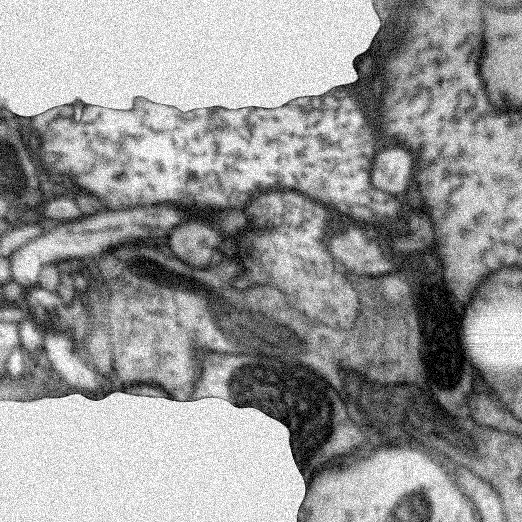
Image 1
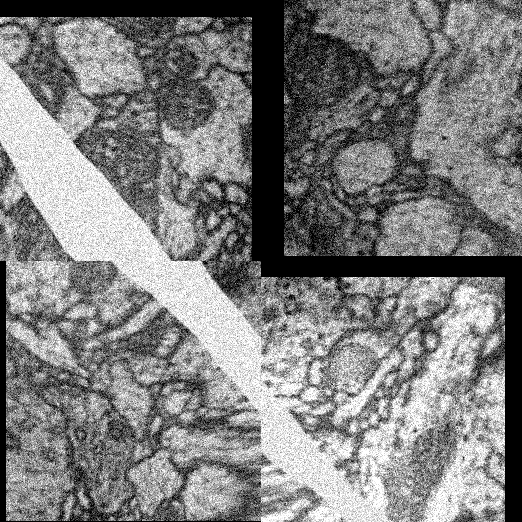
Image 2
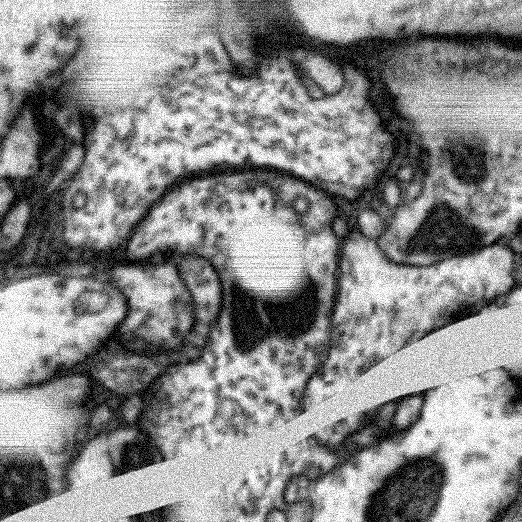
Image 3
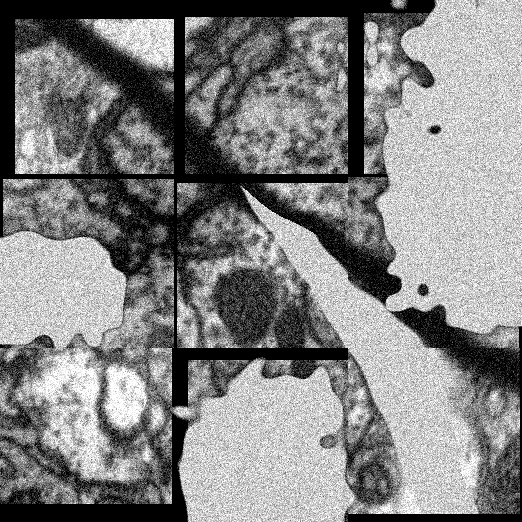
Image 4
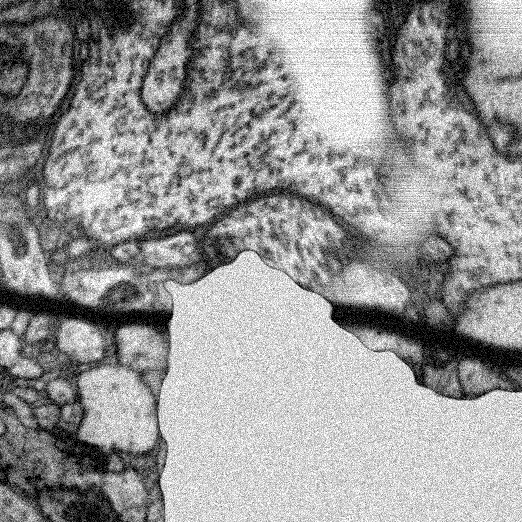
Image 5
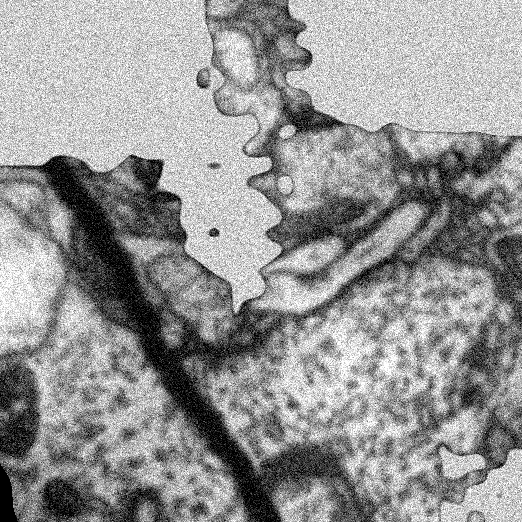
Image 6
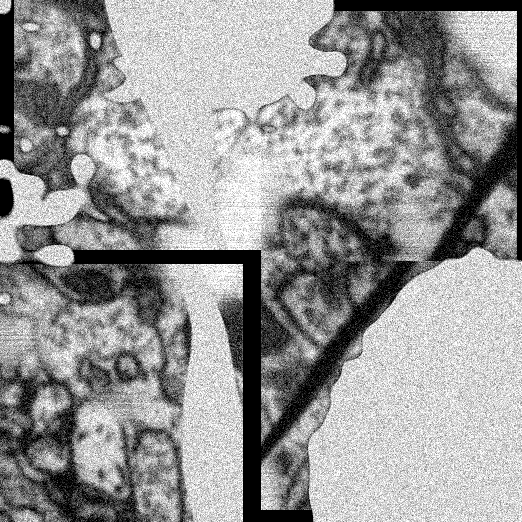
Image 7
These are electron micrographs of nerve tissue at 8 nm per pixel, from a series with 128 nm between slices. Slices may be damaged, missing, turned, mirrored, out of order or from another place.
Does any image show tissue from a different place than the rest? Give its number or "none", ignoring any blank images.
2

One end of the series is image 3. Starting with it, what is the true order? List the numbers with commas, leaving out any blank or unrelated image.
3, 4, 7, 5, 1, 6

